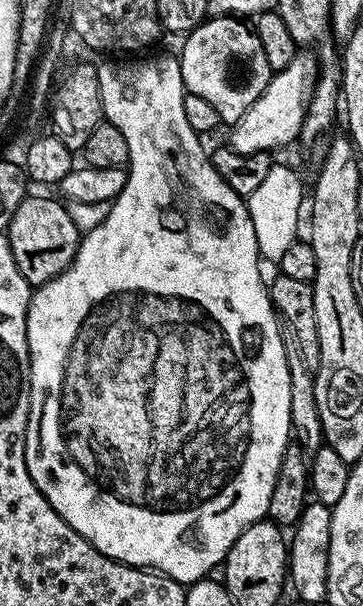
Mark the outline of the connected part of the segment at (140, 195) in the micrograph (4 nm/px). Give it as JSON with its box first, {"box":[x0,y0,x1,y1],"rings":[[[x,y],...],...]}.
{"box":[25,55,291,586],"rings":[[[176,55],[173,56],[149,56],[146,60],[141,58],[109,58],[97,69],[99,78],[99,94],[101,95],[101,111],[104,119],[108,123],[119,126],[123,130],[123,138],[127,138],[129,147],[129,162],[127,171],[129,177],[123,186],[123,190],[117,195],[116,200],[109,205],[107,218],[95,230],[84,233],[81,244],[77,248],[75,258],[67,270],[63,270],[51,282],[40,285],[34,291],[33,297],[29,299],[29,313],[27,314],[27,342],[29,343],[29,420],[25,424],[25,461],[27,470],[35,482],[35,486],[47,498],[50,506],[57,511],[64,520],[68,522],[80,536],[87,538],[98,548],[104,556],[112,560],[118,560],[121,564],[130,564],[133,568],[143,568],[152,570],[160,575],[169,576],[173,580],[178,580],[183,586],[188,586],[196,580],[204,580],[210,575],[213,567],[220,565],[226,554],[231,550],[231,546],[257,520],[266,519],[269,503],[271,502],[271,490],[275,486],[275,474],[279,470],[279,462],[283,458],[285,449],[291,443],[291,374],[289,373],[289,363],[287,362],[286,341],[281,341],[283,328],[279,323],[279,317],[269,301],[269,290],[266,277],[261,277],[262,257],[257,251],[257,239],[255,238],[255,226],[251,222],[248,203],[238,192],[231,190],[223,178],[215,170],[210,153],[205,152],[201,145],[202,137],[191,130],[187,122],[187,114],[183,110],[183,102],[186,98],[185,83],[181,73],[181,61]]]}

